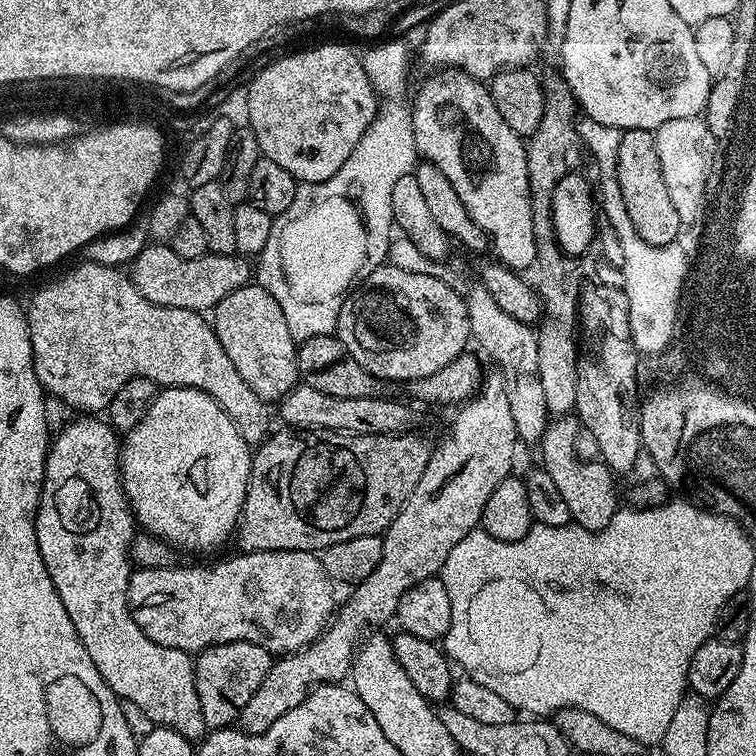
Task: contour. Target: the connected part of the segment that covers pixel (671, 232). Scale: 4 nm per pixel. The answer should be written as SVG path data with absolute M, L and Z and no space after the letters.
M629 128L622 131L622 143L618 145L616 177L622 190L622 200L626 202L626 212L634 222L644 240L651 245L666 245L678 234L681 222L666 190L662 178L662 165L658 162L658 146L655 131L647 128Z

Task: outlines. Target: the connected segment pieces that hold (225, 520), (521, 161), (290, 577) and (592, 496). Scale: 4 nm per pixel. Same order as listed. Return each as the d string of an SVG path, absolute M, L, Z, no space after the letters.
M160 388L138 426L126 433L120 446L120 483L124 485L128 506L132 509L132 515L136 517L137 525L152 536L161 536L167 544L177 550L193 548L196 552L212 552L215 548L222 547L227 540L229 543L230 537L235 533L236 524L240 521L251 465L250 445L242 438L242 434L238 434L234 422L224 413L222 406L218 406L218 402L214 402L214 398L210 398L202 390L193 388Z
M458 68L436 70L431 75L429 80L421 82L416 101L410 104L417 153L427 163L438 166L438 170L446 174L450 186L458 190L458 198L462 198L462 206L466 206L470 218L483 232L488 233L491 251L496 251L495 259L513 270L531 269L536 263L536 239L525 141L514 134L514 130L506 126L506 118L498 114L498 106L494 106L487 83L475 80L469 72Z
M246 552L236 554L233 560L224 560L221 564L212 564L209 568L184 568L177 566L174 568L163 568L162 570L146 570L145 568L136 568L132 577L128 580L128 609L132 611L134 622L158 646L170 646L174 650L182 650L189 654L199 654L205 648L215 644L225 644L226 642L254 642L262 646L273 654L287 654L297 652L300 648L305 648L307 644L312 644L320 637L320 633L329 627L330 621L334 615L334 603L332 604L332 588L334 582L326 574L322 566L319 555L314 552Z
M547 428L540 439L538 451L544 461L542 467L554 478L558 491L566 502L566 510L570 510L572 523L591 532L602 530L610 526L610 518L618 511L616 504L616 480L614 474L606 474L606 478L598 478L598 462L596 462L596 476L592 478L592 462L585 462L577 458L578 452L570 452L570 448L562 448L562 428Z

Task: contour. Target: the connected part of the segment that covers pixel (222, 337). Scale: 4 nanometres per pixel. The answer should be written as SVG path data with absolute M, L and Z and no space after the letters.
M259 282L243 284L234 290L234 294L226 294L226 298L222 298L222 302L211 309L210 323L216 331L218 342L222 342L222 350L226 350L230 362L234 362L234 370L242 374L242 382L246 382L246 386L250 386L258 398L266 402L279 402L290 389L296 387L300 380L300 372L296 369L298 342L290 334L290 326L286 326L286 314L282 314L282 306L274 302L272 295Z

